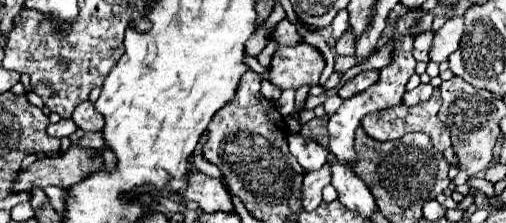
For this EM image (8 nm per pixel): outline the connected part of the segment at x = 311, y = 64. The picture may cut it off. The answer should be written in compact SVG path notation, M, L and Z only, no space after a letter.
M300 42L296 46L278 46L278 50L272 56L270 62L270 82L280 88L280 90L288 90L288 88L300 88L304 84L318 84L318 78L324 70L326 62L322 52L316 46L310 46L306 42Z

